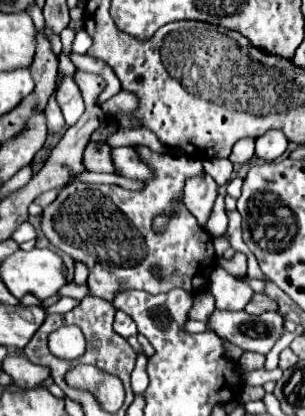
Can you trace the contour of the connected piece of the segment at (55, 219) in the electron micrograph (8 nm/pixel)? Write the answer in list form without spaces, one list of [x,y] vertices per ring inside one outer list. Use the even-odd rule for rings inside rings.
[[[138,147],[138,151],[142,159],[146,159],[156,171],[156,177],[152,181],[146,181],[144,191],[126,191],[114,185],[68,185],[44,209],[42,231],[54,247],[62,249],[72,259],[84,261],[88,265],[90,295],[110,301],[114,293],[122,289],[142,289],[148,293],[166,293],[174,287],[182,287],[192,293],[204,291],[208,287],[208,275],[212,273],[212,267],[216,267],[218,257],[214,253],[212,237],[208,235],[208,231],[204,231],[198,225],[196,217],[182,205],[186,179],[190,175],[204,175],[202,161],[190,159],[186,155],[172,157],[172,155],[152,153],[148,147]],[[162,213],[170,217],[168,227],[164,227],[164,231],[152,231],[152,219]],[[154,269],[162,271],[162,277],[154,275]]]

